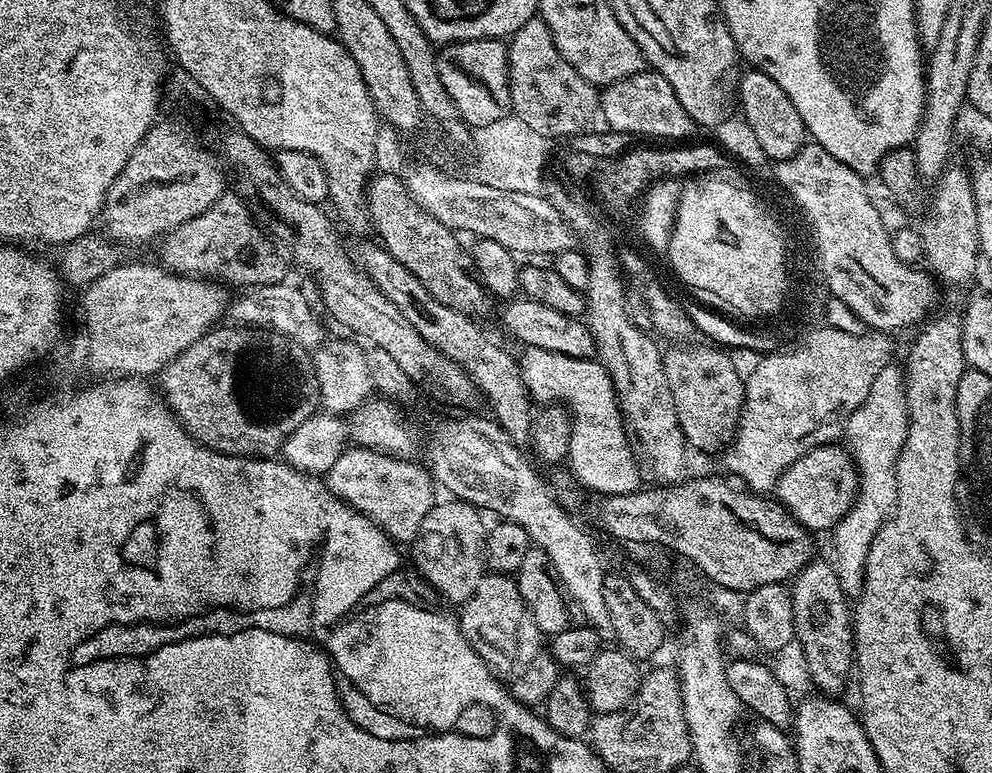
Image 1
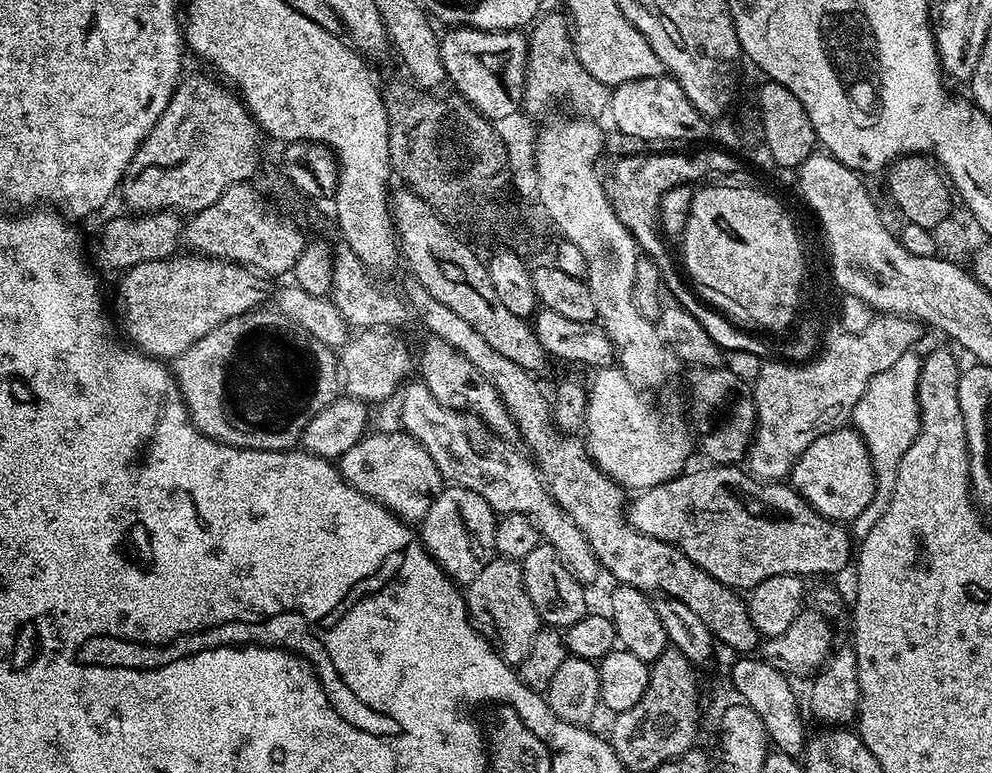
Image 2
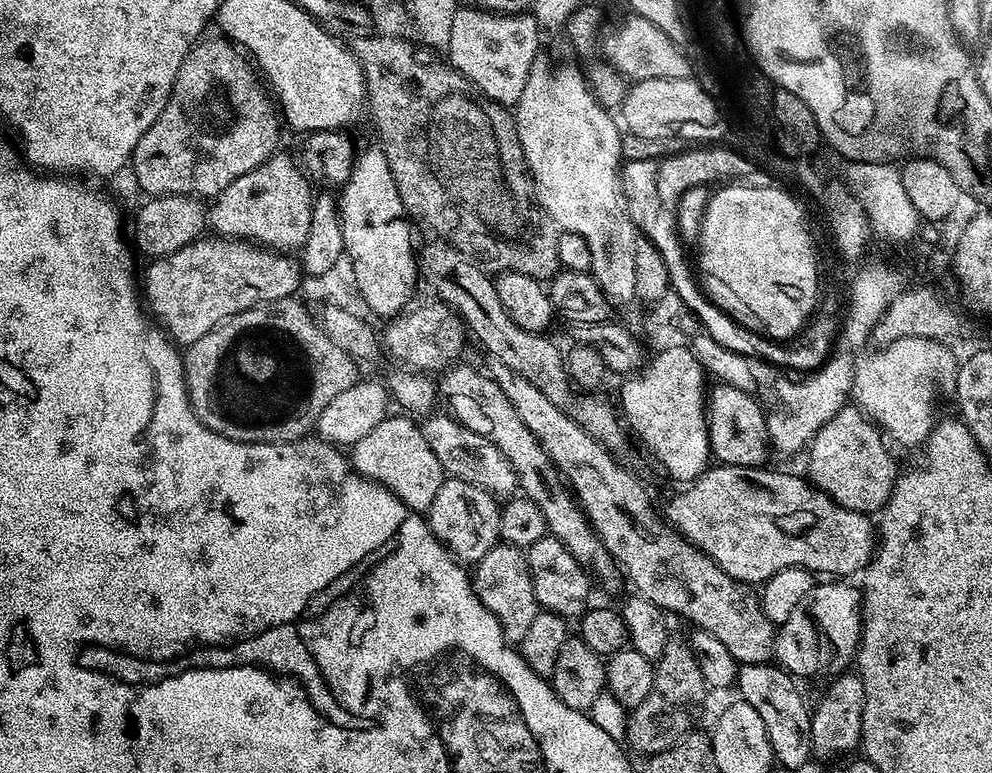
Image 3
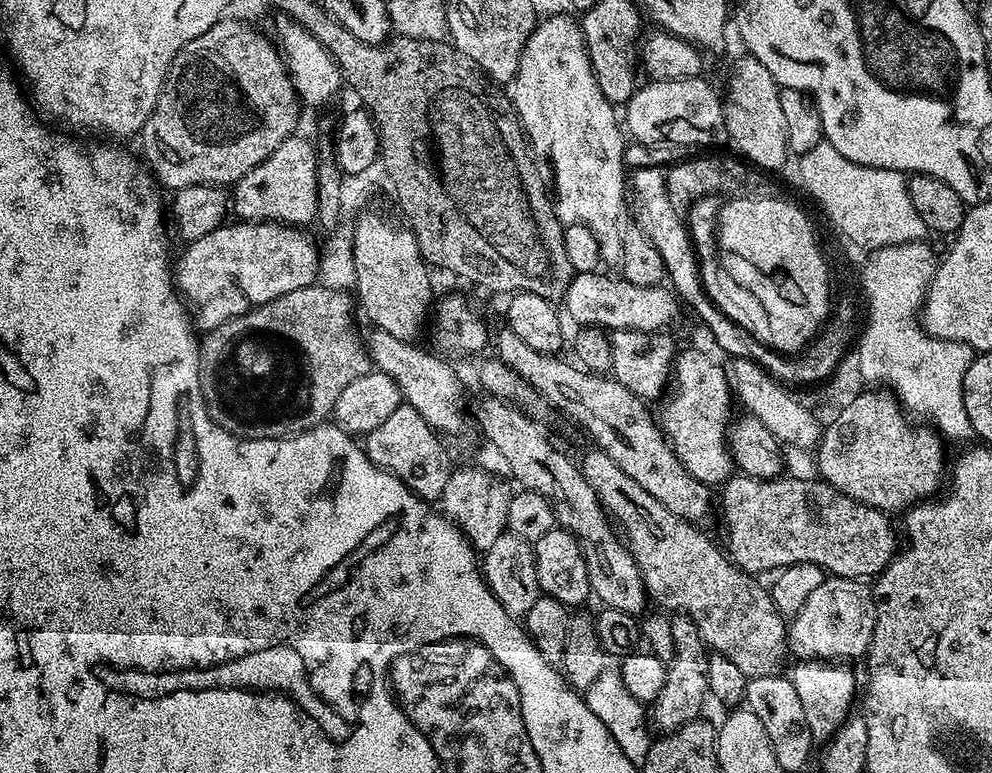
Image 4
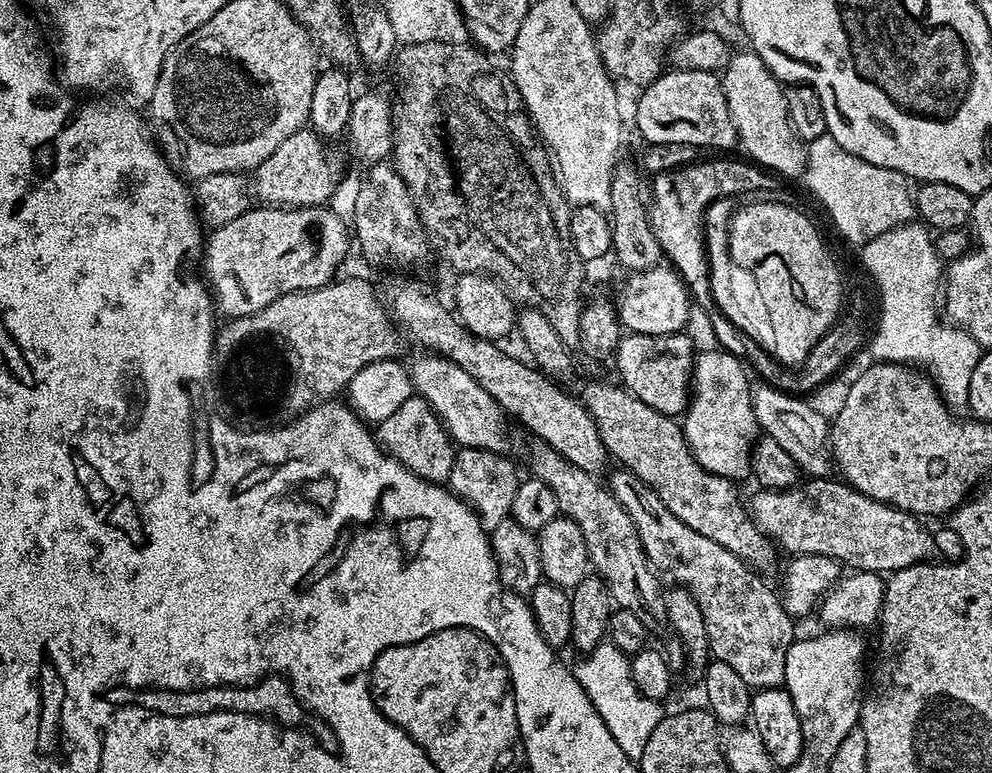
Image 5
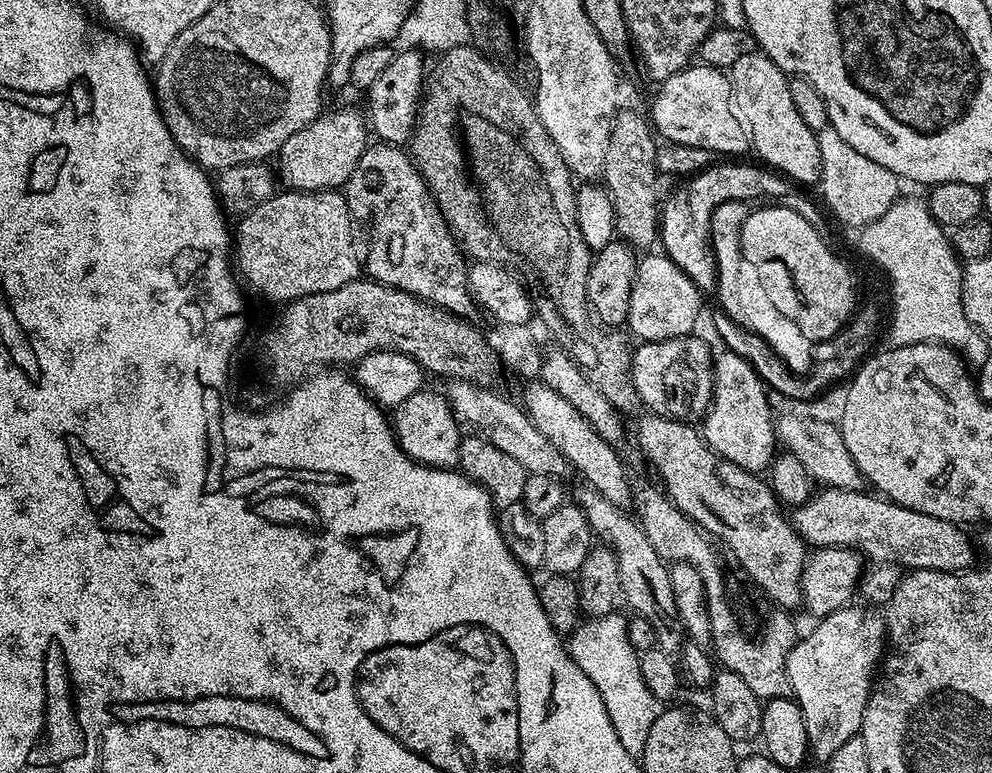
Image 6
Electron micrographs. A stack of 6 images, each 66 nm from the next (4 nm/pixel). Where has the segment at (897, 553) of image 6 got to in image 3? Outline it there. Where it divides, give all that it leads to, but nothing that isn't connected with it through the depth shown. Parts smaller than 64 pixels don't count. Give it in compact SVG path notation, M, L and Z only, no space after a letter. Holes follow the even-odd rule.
M720 464L719 466L709 467L707 472L703 472L697 480L691 481L681 490L677 496L672 496L668 500L668 505L662 508L663 519L667 520L677 532L683 534L688 541L698 550L702 550L702 554L709 556L712 561L718 565L726 574L730 574L730 578L740 580L743 584L749 586L763 585L778 570L786 570L787 568L805 568L807 572L819 574L825 572L828 578L852 578L855 574L863 573L868 563L872 561L873 555L878 543L878 532L871 524L869 517L863 512L855 512L854 510L846 510L842 506L838 506L838 502L834 502L830 497L821 490L821 488L813 486L803 475L795 476L792 472L771 472L771 467L761 466L759 468L743 468L742 466L730 466L729 464Z

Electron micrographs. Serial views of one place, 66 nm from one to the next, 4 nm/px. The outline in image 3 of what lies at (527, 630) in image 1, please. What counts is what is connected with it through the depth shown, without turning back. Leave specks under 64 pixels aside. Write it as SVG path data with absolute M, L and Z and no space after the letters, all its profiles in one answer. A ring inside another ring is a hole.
M503 542L495 544L481 560L476 561L472 589L476 591L476 597L482 602L482 606L486 606L486 610L490 610L494 618L498 618L504 637L510 642L523 641L526 630L530 630L530 622L534 622L538 611L525 549Z

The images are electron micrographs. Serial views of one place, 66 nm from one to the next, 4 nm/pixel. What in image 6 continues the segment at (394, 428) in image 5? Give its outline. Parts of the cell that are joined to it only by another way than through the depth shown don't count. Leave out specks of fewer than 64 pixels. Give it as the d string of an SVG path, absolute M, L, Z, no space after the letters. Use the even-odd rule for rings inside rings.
M425 386L419 392L410 394L406 402L395 408L390 423L396 433L396 441L411 460L429 464L431 468L455 469L460 463L462 424L452 412L445 393L440 390L431 392L430 388Z

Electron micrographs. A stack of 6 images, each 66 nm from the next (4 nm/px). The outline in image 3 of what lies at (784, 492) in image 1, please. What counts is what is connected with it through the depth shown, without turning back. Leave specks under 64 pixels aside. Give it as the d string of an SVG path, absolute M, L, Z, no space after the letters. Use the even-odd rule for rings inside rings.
M845 406L816 436L806 449L806 476L815 487L821 488L838 506L865 514L879 513L891 498L898 481L896 460L888 453L889 445L879 427L859 408Z

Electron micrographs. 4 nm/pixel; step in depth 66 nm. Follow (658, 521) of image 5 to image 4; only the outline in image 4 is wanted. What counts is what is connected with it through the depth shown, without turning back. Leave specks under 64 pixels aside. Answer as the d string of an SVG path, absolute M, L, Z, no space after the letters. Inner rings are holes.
M591 450L579 461L580 472L594 486L604 511L614 521L615 527L622 530L622 539L628 545L630 554L642 574L644 589L648 591L648 599L653 605L672 614L689 616L698 626L698 634L702 634L705 645L712 652L721 652L742 674L749 678L775 676L784 664L784 655L789 655L788 624L785 617L774 606L772 593L767 587L759 584L755 575L743 572L738 565L732 563L721 547L715 544L704 532L699 532L697 525L691 520L683 520L678 514L670 514L658 498L646 494L626 470L622 470L611 458L599 450Z

